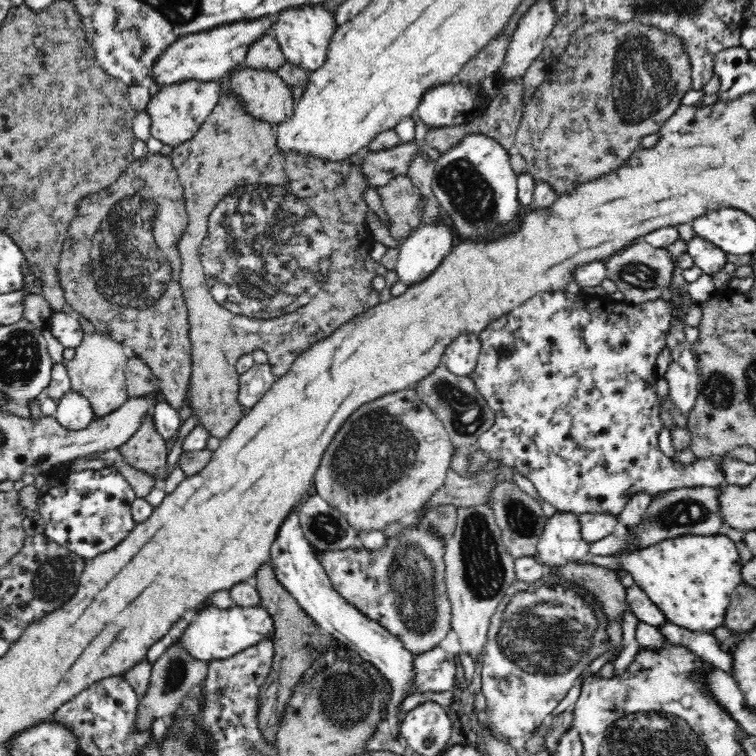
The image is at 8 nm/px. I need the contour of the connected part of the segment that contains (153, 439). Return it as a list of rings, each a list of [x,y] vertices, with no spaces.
[[[152,413],[146,416],[135,435],[119,450],[130,466],[146,472],[154,478],[158,486],[163,487],[170,474],[166,463],[169,453],[166,441],[162,439],[154,427]]]

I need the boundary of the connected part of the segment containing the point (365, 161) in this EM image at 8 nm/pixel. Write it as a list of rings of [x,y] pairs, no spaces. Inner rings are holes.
[[[415,141],[400,143],[388,150],[369,150],[366,148],[360,154],[360,173],[370,187],[381,187],[388,184],[392,178],[404,175],[414,152],[418,150]]]

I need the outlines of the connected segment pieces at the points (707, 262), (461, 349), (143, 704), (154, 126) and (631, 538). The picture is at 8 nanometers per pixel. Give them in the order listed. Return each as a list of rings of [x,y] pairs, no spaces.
[[[694,236],[687,243],[686,252],[692,257],[696,267],[711,277],[721,272],[727,263],[724,251],[698,236]]]
[[[468,334],[458,336],[449,348],[446,348],[441,364],[456,376],[471,376],[477,365],[477,360],[481,352],[479,336]]]
[[[178,644],[166,649],[166,652],[152,665],[151,678],[147,693],[139,700],[136,710],[136,720],[132,731],[143,733],[148,731],[157,718],[172,715],[186,694],[200,692],[200,686],[207,678],[208,663],[190,656],[190,653]]]
[[[184,80],[176,84],[162,84],[158,92],[150,96],[145,111],[150,115],[150,134],[172,148],[190,140],[206,120],[222,96],[222,80]]]
[[[707,486],[681,488],[652,494],[642,518],[634,526],[628,526],[626,533],[621,537],[628,539],[627,546],[608,556],[616,557],[619,561],[624,554],[654,546],[664,539],[676,538],[686,534],[710,536],[710,534],[720,533],[720,526],[723,522],[720,513],[718,513],[716,496],[718,496],[716,488]]]

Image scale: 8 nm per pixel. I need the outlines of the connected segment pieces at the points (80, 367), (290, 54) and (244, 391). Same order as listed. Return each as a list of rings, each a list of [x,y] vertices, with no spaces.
[[[96,331],[92,336],[84,335],[74,358],[64,362],[70,377],[70,391],[88,400],[96,419],[110,415],[129,400],[125,375],[128,358],[122,349],[118,342]]]
[[[304,5],[291,8],[274,16],[272,33],[280,43],[288,63],[301,67],[308,72],[314,72],[326,64],[329,44],[338,30],[335,13],[318,5]]]
[[[268,361],[265,363],[254,362],[239,378],[240,405],[244,409],[252,409],[276,380],[277,378]]]

